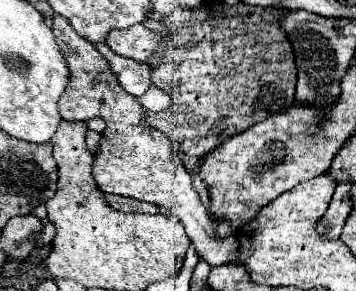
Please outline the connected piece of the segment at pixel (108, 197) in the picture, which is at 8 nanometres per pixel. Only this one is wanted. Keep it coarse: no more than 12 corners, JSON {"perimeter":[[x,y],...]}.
{"perimeter":[[105,194],[105,202],[119,212],[157,214],[159,206],[133,198]]}

